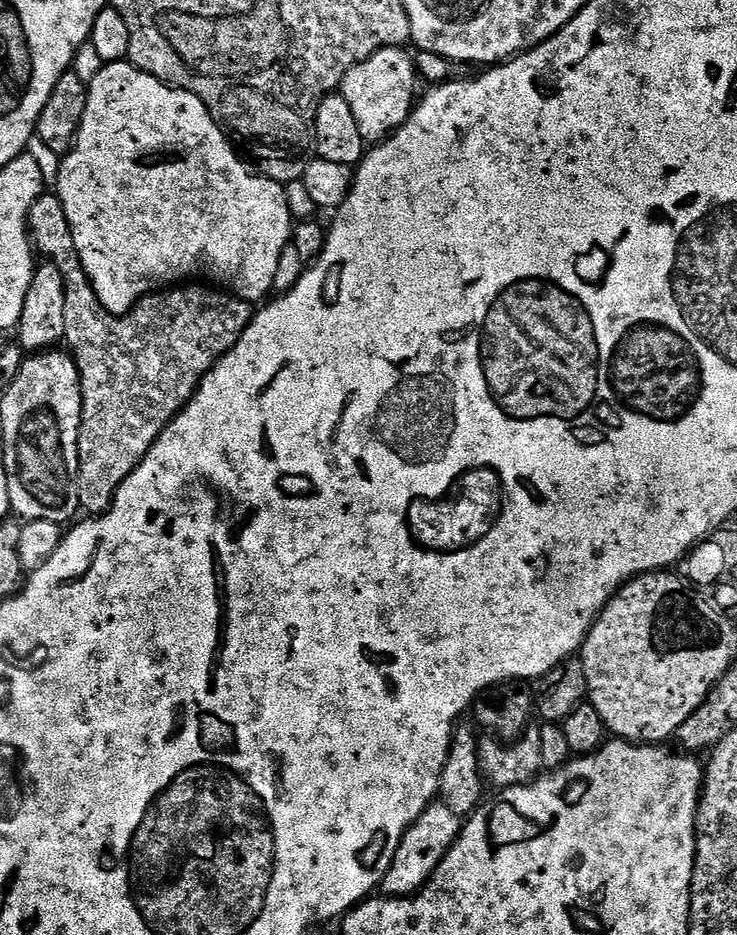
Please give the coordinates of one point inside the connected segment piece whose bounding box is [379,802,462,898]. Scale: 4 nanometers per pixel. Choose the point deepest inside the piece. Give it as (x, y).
(425, 843)

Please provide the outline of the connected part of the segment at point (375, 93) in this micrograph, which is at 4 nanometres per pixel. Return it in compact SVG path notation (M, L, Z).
M385 50L375 52L366 62L358 62L350 74L346 74L342 85L342 95L346 102L350 102L350 111L354 114L354 119L358 121L358 130L362 138L372 146L380 143L381 140L387 140L397 128L401 128L406 122L406 118L412 113L414 101L417 99L416 80L418 73L416 65L411 55L407 56L404 50Z

